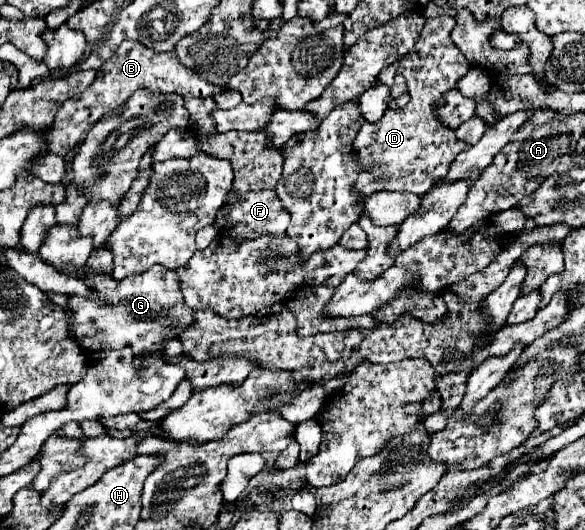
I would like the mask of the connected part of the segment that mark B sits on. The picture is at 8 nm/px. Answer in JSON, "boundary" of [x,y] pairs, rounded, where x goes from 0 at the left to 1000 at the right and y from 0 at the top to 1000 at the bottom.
{"boundary":[[[212,77],[202,96],[174,123],[174,130],[168,130],[161,157],[133,183],[120,183],[106,206],[99,209],[99,221],[92,225],[92,240],[82,243],[82,285],[96,289],[96,292],[113,292],[113,285],[120,285],[123,277],[130,277],[140,258],[144,247],[164,232],[168,225],[174,225],[185,209],[205,206],[212,202],[215,187],[236,172],[236,168],[253,168],[253,172],[267,172],[267,175],[301,175],[308,183],[328,179],[328,183],[366,183],[373,179],[383,164],[352,157],[349,149],[342,149],[338,142],[332,142],[328,134],[321,134],[321,126],[315,126],[297,96],[291,100],[267,100],[256,96],[253,89],[246,89],[236,77]]]}

